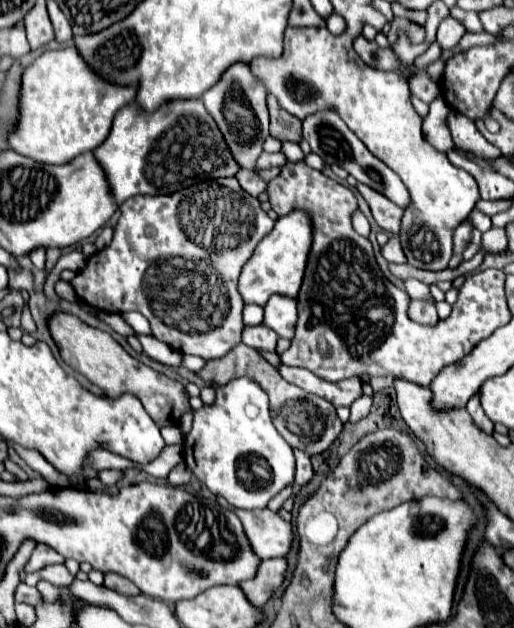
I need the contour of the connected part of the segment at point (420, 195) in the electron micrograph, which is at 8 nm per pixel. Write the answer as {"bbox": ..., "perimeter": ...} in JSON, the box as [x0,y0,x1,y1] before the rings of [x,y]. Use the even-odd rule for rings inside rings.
{"bbox":[251,27,479,271],"perimeter":[[[305,27],[285,29],[285,51],[277,59],[257,57],[251,61],[251,73],[265,85],[265,89],[277,97],[279,105],[289,111],[291,115],[305,119],[307,115],[335,107],[341,115],[341,119],[347,123],[347,127],[369,147],[369,151],[385,161],[405,183],[405,187],[411,193],[413,205],[405,209],[403,221],[401,221],[401,245],[407,257],[407,263],[417,269],[429,269],[429,271],[441,271],[447,267],[449,259],[453,255],[453,229],[459,227],[471,209],[475,207],[479,199],[477,183],[475,179],[465,171],[449,163],[447,155],[441,151],[435,151],[421,133],[423,117],[415,111],[411,99],[409,99],[409,75],[403,69],[393,71],[377,71],[369,65],[365,65],[353,49],[353,41],[343,35],[335,37],[327,31],[327,27]]]}

